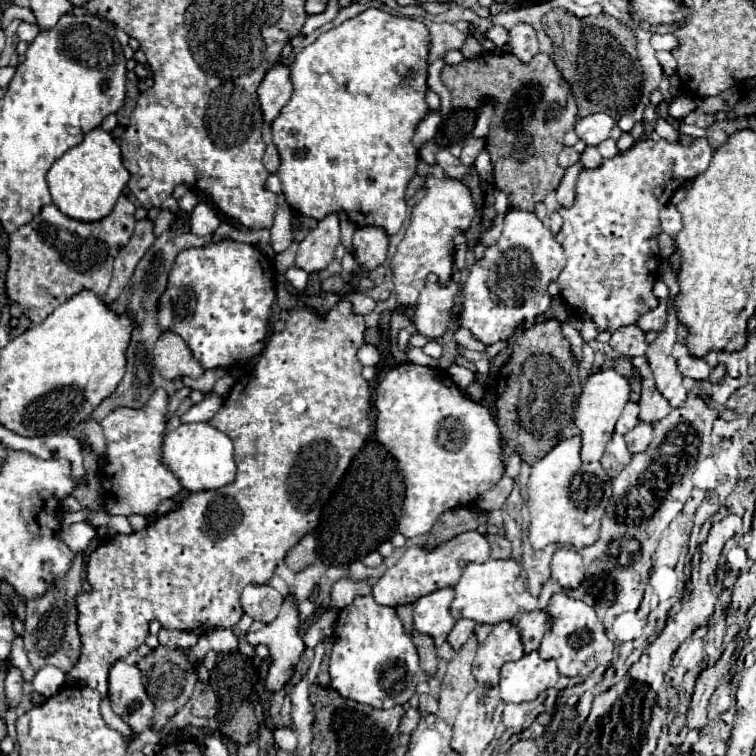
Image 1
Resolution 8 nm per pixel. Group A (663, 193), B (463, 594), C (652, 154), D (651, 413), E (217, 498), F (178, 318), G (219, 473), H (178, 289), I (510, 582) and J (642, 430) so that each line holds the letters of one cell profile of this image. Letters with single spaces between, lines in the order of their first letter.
A C
B I
D
E
F H
G
J

